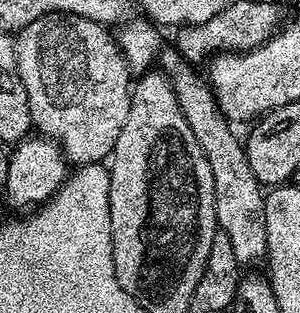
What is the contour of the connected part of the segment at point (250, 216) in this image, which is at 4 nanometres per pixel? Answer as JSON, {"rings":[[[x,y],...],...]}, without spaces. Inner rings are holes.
{"rings":[[[170,50],[162,54],[161,64],[160,67],[173,84],[175,98],[179,98],[183,118],[187,118],[187,126],[191,126],[191,134],[195,134],[195,142],[199,142],[207,158],[207,166],[211,166],[211,178],[215,182],[218,229],[225,232],[227,238],[231,238],[235,258],[242,266],[257,264],[260,260],[262,263],[267,256],[265,192],[263,185],[252,172],[242,137],[233,133],[234,125],[221,113],[221,107],[217,104],[213,89],[209,87],[208,79],[202,73],[200,76],[190,61],[178,51]]]}

